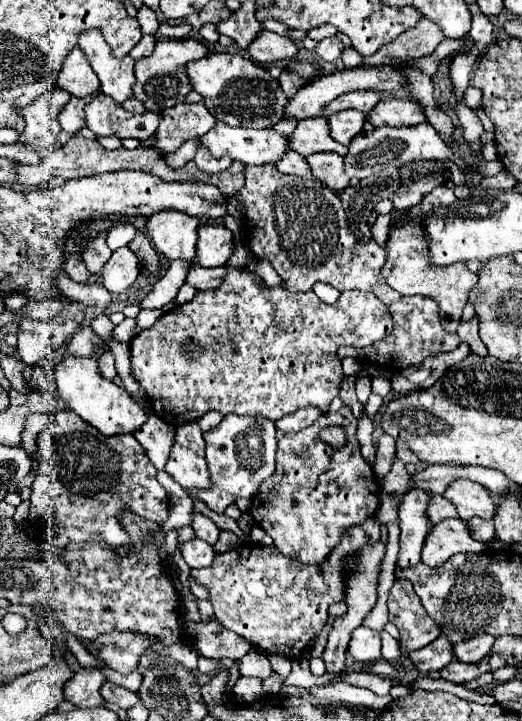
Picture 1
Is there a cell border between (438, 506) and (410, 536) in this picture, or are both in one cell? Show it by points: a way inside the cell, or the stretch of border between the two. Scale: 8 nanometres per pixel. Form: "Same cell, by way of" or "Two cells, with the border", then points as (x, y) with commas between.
Two cells, with the border (430, 496), (428, 506), (426, 509), (426, 515), (429, 519), (430, 527)

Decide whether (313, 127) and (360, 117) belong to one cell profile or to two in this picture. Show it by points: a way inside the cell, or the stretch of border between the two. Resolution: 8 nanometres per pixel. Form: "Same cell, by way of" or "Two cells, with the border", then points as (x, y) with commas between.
Two cells, with the border (328, 117), (331, 136), (337, 142), (340, 142), (341, 144), (344, 144), (346, 147), (348, 147)

